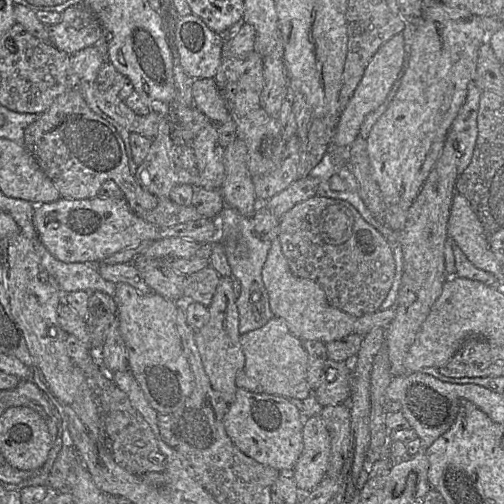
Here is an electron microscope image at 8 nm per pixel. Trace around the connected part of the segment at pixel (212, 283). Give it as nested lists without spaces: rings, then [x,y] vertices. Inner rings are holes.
[[[211,266],[186,277],[185,299],[209,307],[220,281],[217,271]]]

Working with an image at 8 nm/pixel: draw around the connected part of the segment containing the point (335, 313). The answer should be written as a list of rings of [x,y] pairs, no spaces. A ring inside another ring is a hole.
[[[278,238],[271,241],[261,275],[272,313],[283,319],[289,331],[299,340],[318,340],[326,344],[353,333],[356,317],[332,306],[317,282],[292,273]]]

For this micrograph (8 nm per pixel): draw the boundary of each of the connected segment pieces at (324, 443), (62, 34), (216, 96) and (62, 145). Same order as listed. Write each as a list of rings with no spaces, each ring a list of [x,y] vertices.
[[[320,416],[303,420],[302,450],[292,470],[299,496],[311,492],[326,476],[330,436]]]
[[[82,4],[72,5],[60,13],[60,21],[48,26],[50,42],[69,55],[94,46],[101,36],[101,24]]]
[[[214,78],[194,79],[191,92],[193,106],[213,123],[221,124],[231,120],[224,97]]]
[[[78,88],[59,95],[36,121],[27,126],[22,144],[55,184],[62,198],[93,198],[103,182],[113,180],[130,209],[139,217],[157,206],[158,198],[144,189],[130,173],[126,147],[116,128],[88,107]]]

